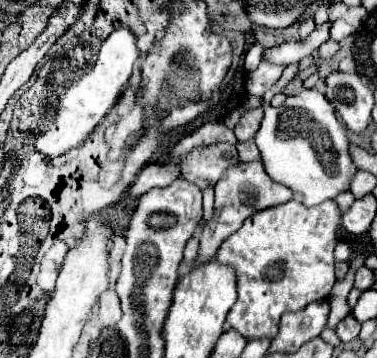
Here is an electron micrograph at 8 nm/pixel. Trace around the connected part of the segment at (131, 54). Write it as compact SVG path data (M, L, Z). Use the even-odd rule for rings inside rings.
M127 28L115 30L103 42L93 68L89 68L83 74L83 78L79 78L71 84L73 90L67 90L67 92L63 92L63 96L59 96L59 100L73 100L73 102L59 102L55 118L49 124L41 124L33 132L35 152L39 152L45 160L53 160L57 156L67 154L71 148L79 146L89 136L89 132L93 128L97 128L103 122L103 118L109 114L109 110L113 108L125 82L131 78L133 64L137 62L137 58L139 58L139 50L137 50L133 32L129 32ZM71 92L77 92L77 94L71 94Z

